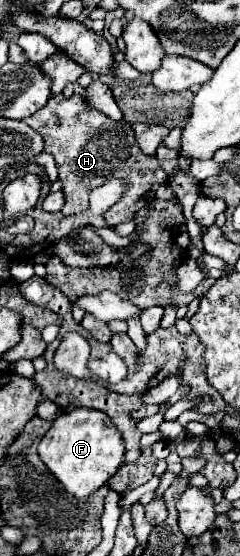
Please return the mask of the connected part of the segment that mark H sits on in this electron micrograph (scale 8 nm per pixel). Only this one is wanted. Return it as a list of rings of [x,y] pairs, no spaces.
[[[53,95],[51,101],[43,109],[27,117],[25,123],[33,127],[39,135],[43,135],[45,151],[55,157],[65,193],[65,205],[61,209],[65,215],[85,211],[89,207],[89,193],[105,179],[127,177],[127,195],[105,215],[105,221],[111,227],[127,223],[135,219],[137,211],[141,211],[153,199],[157,187],[167,181],[167,173],[159,167],[157,159],[153,155],[145,155],[139,149],[133,127],[127,125],[127,121],[111,121],[107,115],[85,105],[79,95]]]

